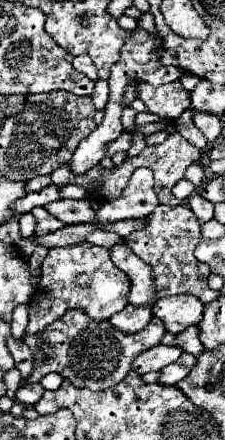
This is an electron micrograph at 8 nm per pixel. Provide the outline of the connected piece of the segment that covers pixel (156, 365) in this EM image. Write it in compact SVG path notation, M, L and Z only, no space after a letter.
M158 344L154 348L148 348L146 352L142 352L134 362L132 362L132 370L136 374L146 374L146 372L160 372L164 366L176 362L180 358L182 350L178 346L164 346Z

